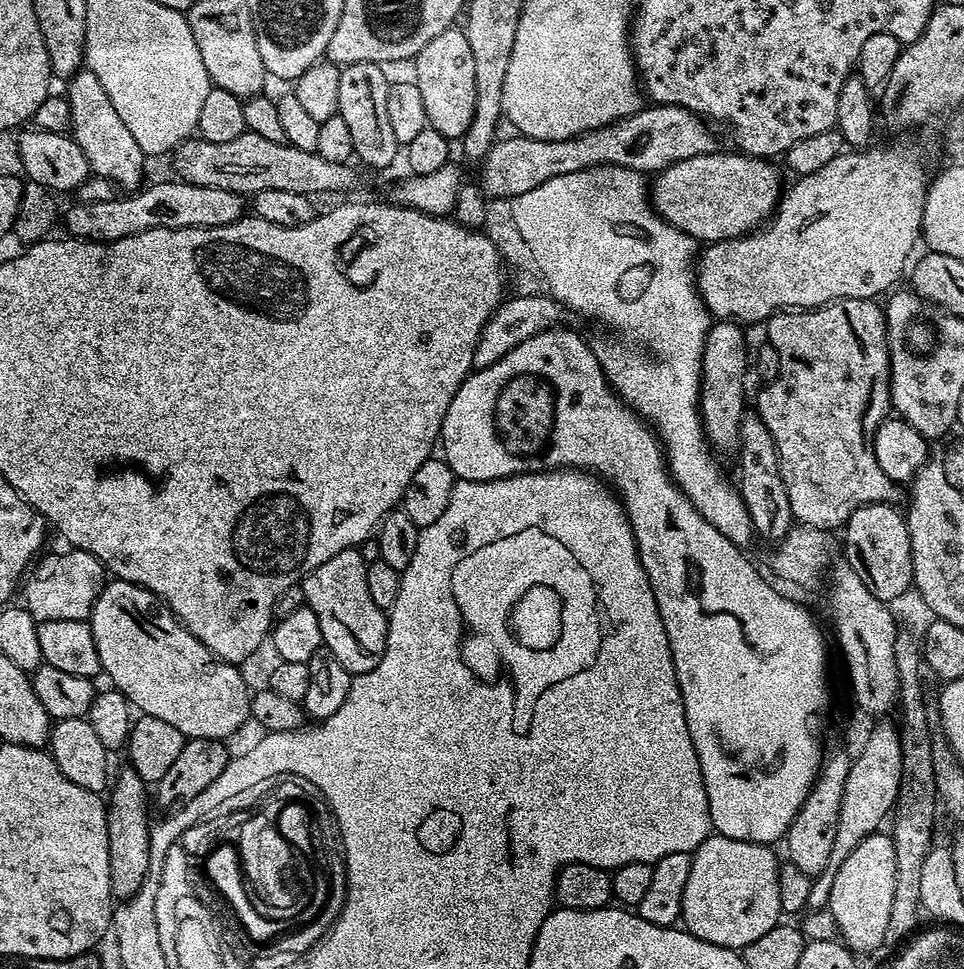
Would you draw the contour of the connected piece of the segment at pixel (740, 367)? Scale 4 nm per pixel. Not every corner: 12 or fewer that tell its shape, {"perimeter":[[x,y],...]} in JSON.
{"perimeter":[[716,320],[700,371],[700,420],[717,453],[740,443],[750,376],[745,329]]}

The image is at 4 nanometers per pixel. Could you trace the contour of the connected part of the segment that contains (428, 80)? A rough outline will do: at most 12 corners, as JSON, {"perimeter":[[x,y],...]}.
{"perimeter":[[447,28],[414,58],[429,127],[461,139],[477,104],[474,56]]}

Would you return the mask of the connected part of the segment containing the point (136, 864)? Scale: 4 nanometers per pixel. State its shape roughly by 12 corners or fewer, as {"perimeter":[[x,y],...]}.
{"perimeter":[[130,766],[106,796],[110,886],[129,900],[150,866],[150,792]]}

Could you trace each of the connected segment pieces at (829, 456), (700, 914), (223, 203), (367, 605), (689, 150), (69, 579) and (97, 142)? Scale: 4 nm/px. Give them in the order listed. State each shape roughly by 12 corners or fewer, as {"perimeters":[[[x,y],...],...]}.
{"perimeters":[[[875,299],[766,322],[754,411],[793,521],[895,501],[872,440],[891,354]],[[709,834],[680,920],[742,950],[781,923],[767,844]],[[171,179],[110,202],[73,203],[62,224],[111,242],[155,228],[217,228],[241,193]],[[347,548],[302,581],[327,655],[353,676],[386,650],[388,617]],[[657,104],[568,140],[511,134],[479,165],[489,197],[613,164],[659,174],[717,151],[690,110]],[[81,548],[31,569],[23,607],[37,622],[88,620],[106,569]],[[67,81],[72,139],[120,190],[145,183],[144,152],[102,82]]]}

